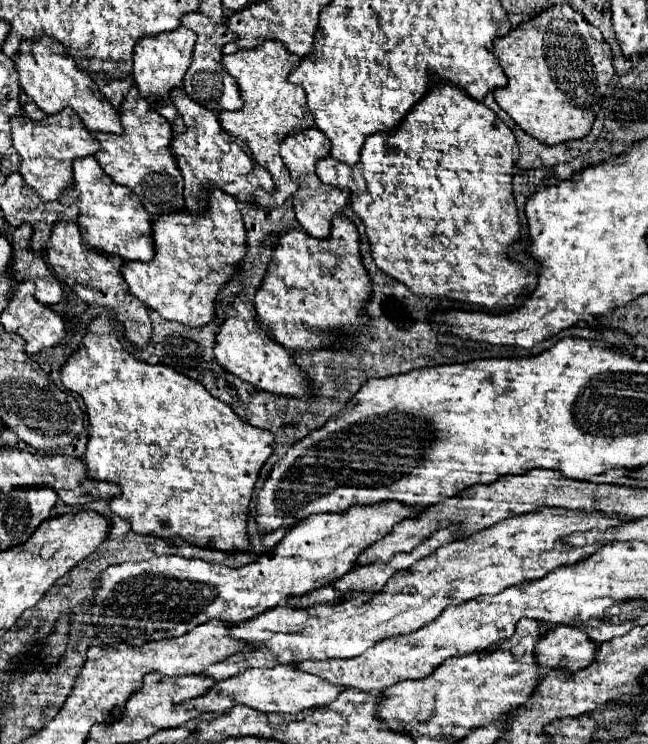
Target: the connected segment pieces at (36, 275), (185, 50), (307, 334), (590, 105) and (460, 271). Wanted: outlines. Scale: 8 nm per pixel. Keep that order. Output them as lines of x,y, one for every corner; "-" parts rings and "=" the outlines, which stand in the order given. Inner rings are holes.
21,225
15,233
13,233
13,277
23,283
25,279
35,283
35,297
45,303
45,305
55,305
63,301
63,285
59,283
59,279
53,275
53,271
49,269
49,265
45,263
43,257
39,257
37,253
31,251
29,243
31,243
31,227
29,225
=
177,27
175,31
141,39
135,45
133,55
133,79
139,93
151,99
169,101
171,93
183,87
183,77
191,65
193,47
195,47
195,33
187,27
=
343,215
333,219
331,237
315,239
301,229
285,231
273,249
273,259
267,269
267,277
255,293
255,309
259,325
273,341
281,343
287,351
317,351
321,347
331,347
331,333
349,331
357,333
361,325
369,323
365,307
371,299
371,279
361,263
359,253
359,233
357,227
=
555,5
541,15
533,17
527,23
521,23
517,29
511,29
509,35
495,39
493,53
499,57
501,67
507,75
507,87
493,93
497,105
509,113
509,117
531,137
545,145
567,143
573,139
583,139
591,133
597,111
601,109
603,91
615,75
611,61
611,47
597,27
587,23
579,13
569,5
=
439,83
409,111
409,115
401,121
401,125
395,133
369,135
357,165
353,165
353,167
349,167
345,163
341,165
337,159
325,157
325,159
321,159
321,163
317,163
317,175
323,183
329,183
329,185
335,185
341,189
349,189
351,207
361,217
361,221
367,229
373,259
383,273
397,279
399,283
405,283
405,287
409,287
409,291
413,291
417,295
449,297
455,301
463,301
469,305
479,305
479,307
487,307
489,311
495,311
495,309
515,305
515,301
527,289
529,271
515,259
509,259
509,253
507,253
509,247
521,239
521,223
519,223
515,197
513,197
513,169
515,169
517,159
519,159
519,149
517,149
515,135
491,109
487,109
483,103
467,97
461,89
457,89
449,83

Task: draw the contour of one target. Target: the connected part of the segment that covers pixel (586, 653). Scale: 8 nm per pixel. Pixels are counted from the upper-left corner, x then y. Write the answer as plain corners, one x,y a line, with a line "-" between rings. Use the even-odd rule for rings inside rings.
555,627
535,647
535,659
543,667
563,667
569,671
577,671
587,667
597,653
599,645
589,643
583,631
577,627

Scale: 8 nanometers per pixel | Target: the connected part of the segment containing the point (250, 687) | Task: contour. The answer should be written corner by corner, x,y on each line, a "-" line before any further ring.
275,665
268,669
247,669
221,683
215,683
205,695
201,695
197,699
187,699
185,703
181,703
181,707
197,709
197,711
211,711
211,713
225,713
227,709
241,704
249,705
261,712
291,713
293,715
303,709
309,709
309,707
323,707
323,705
333,703
333,699
337,699
337,695
343,689
345,687
331,685
317,675
303,673
303,671
295,669
295,665

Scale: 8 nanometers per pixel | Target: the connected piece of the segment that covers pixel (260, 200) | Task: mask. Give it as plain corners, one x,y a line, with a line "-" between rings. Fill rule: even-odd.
269,39
255,49
245,49
245,51
237,51
233,55
225,55
223,63
225,63
225,69
239,83
243,107
239,111
221,111
219,113
221,127
227,133
231,133
235,139
243,141
251,149
253,159
259,165
263,165
275,181
275,193
257,193
255,203
261,209
281,207
289,197
293,197
297,193
297,183
291,179
289,169
285,167
285,163
279,155
279,145
285,141
285,137
307,131
315,125
313,115
307,109
305,91
287,81
289,73
299,67
301,57
289,53
281,41

